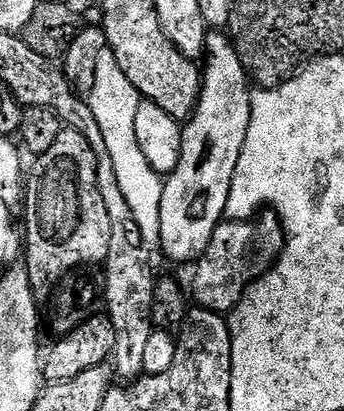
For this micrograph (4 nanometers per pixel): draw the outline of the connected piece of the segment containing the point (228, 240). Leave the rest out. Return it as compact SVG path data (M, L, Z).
M262 211L249 221L223 220L193 266L193 300L201 308L223 315L229 314L242 302L247 289L276 264L285 247L286 231L282 228L282 220L278 218L277 212Z

